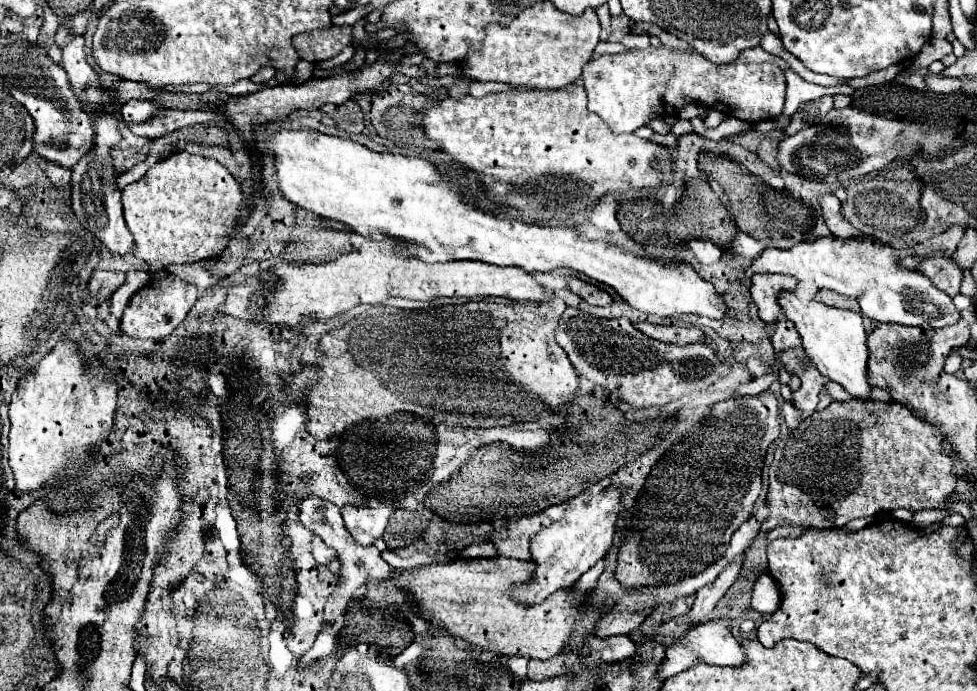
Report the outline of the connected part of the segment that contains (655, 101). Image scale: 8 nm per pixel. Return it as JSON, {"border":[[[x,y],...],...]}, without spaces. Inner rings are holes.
{"border":[[[649,45],[647,49],[629,49],[625,53],[601,55],[597,59],[591,59],[583,67],[583,85],[589,95],[589,111],[597,113],[617,135],[637,131],[639,127],[647,125],[653,117],[677,117],[681,109],[689,103],[697,103],[707,109],[717,109],[727,117],[737,117],[749,123],[775,119],[783,113],[787,89],[785,71],[777,63],[745,63],[741,59],[735,59],[733,63],[717,65],[707,61],[705,55],[697,51],[671,49],[665,45]]]}

